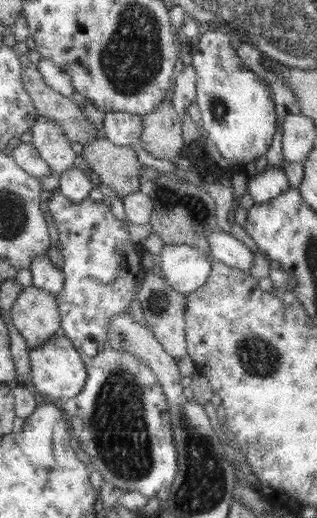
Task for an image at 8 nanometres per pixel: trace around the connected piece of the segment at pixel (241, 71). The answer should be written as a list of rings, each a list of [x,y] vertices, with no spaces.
[[[195,22],[195,25],[198,35],[194,38],[191,49],[191,65],[195,70],[195,103],[200,111],[200,122],[218,154],[229,160],[234,170],[247,168],[252,160],[265,154],[272,142],[276,126],[273,101],[268,97],[264,85],[258,81],[257,75],[239,61],[228,40],[228,31],[208,31],[206,22]]]

